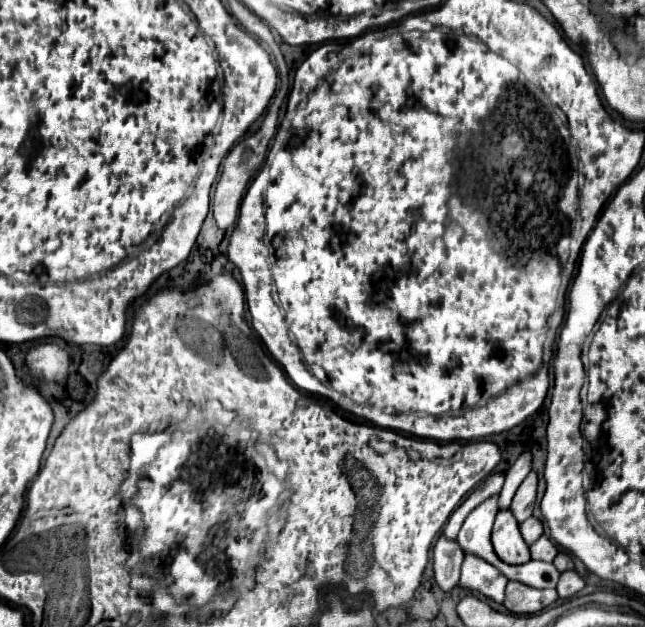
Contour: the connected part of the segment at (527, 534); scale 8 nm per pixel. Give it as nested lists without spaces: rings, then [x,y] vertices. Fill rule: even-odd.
[[[529,517],[527,521],[523,521],[523,523],[519,525],[519,529],[521,529],[521,535],[523,535],[523,539],[525,539],[527,545],[535,543],[535,541],[543,535],[543,525],[541,525],[541,521],[535,519],[535,517]]]

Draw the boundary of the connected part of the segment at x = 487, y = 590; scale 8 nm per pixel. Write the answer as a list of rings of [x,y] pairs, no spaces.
[[[467,555],[461,567],[461,581],[459,587],[467,591],[479,591],[485,597],[493,599],[495,603],[503,603],[507,579],[489,563],[479,557]]]

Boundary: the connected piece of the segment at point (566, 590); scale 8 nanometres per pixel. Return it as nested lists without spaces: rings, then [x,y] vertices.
[[[567,571],[567,573],[561,573],[561,577],[559,577],[557,593],[561,599],[567,599],[567,597],[573,597],[575,593],[579,593],[583,587],[585,587],[583,579],[575,571]]]

